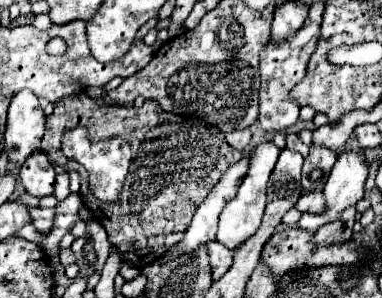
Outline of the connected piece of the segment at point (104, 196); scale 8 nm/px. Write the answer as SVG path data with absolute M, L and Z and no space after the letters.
M76 126L76 128L64 130L64 134L62 134L62 154L85 167L89 175L90 191L93 192L92 194L96 198L102 202L118 200L120 188L124 184L124 176L128 172L128 164L132 160L132 152L130 152L130 144L128 142L114 138L102 143L90 144L86 128Z

